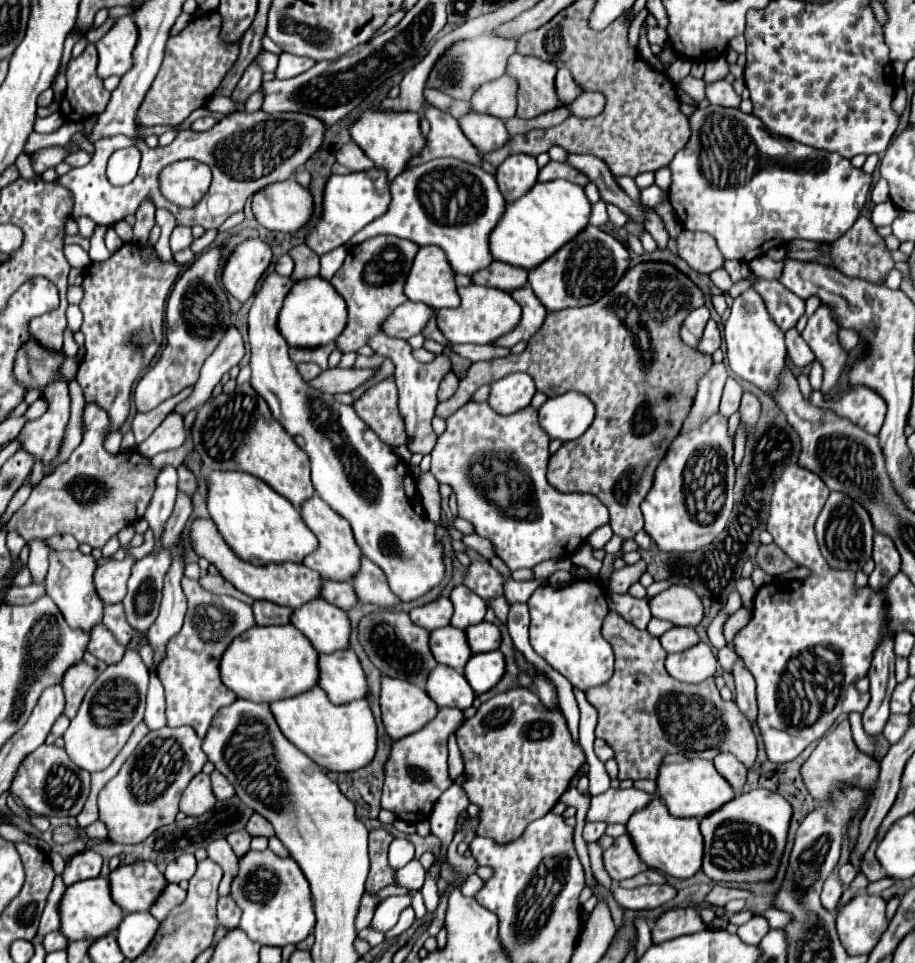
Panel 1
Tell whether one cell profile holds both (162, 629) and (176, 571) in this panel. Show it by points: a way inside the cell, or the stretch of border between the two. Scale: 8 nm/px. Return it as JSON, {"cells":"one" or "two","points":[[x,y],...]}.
{"cells":"one","points":[[176,609]]}

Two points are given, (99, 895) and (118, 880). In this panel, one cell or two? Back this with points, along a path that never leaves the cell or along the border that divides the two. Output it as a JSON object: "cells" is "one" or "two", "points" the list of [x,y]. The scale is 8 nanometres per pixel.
{"cells":"two","points":[[108,878],[109,888],[111,891],[111,898],[113,898],[113,902],[115,902],[117,906],[120,906],[120,909],[123,910],[125,914]]}

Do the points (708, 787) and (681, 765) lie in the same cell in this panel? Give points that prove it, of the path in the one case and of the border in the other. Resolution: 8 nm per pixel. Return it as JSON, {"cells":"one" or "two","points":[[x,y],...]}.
{"cells":"one","points":[[691,778]]}

